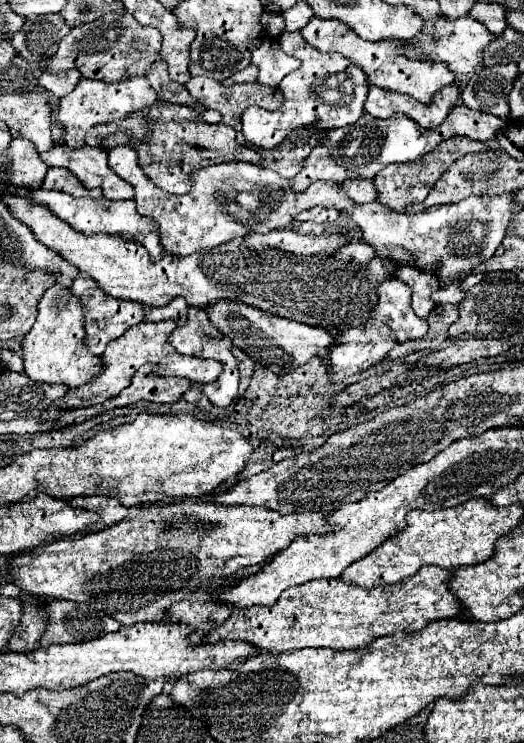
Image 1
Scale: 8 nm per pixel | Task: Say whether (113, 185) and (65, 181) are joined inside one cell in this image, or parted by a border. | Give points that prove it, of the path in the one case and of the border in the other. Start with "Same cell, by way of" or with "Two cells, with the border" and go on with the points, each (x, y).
Two cells, with the border (50, 167), (67, 168), (67, 170), (70, 170), (77, 176), (85, 188), (100, 188), (102, 190), (102, 197)

